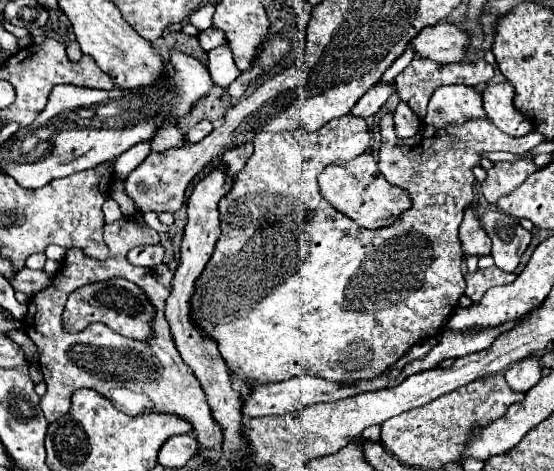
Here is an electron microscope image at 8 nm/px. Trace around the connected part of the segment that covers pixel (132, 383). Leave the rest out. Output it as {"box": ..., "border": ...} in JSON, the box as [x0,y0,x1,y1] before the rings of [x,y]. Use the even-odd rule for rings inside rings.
{"box":[24,217,222,449],"border":[[[122,217],[114,223],[104,225],[104,241],[110,247],[108,261],[92,261],[80,249],[68,249],[64,257],[64,267],[52,279],[52,285],[36,293],[28,303],[28,313],[24,317],[26,335],[34,341],[38,349],[38,363],[48,385],[46,395],[40,405],[48,421],[56,421],[70,411],[72,395],[76,389],[94,389],[106,399],[114,403],[114,407],[126,415],[142,415],[142,413],[166,413],[176,415],[192,425],[192,435],[204,449],[218,449],[222,445],[222,427],[218,427],[212,411],[206,403],[206,395],[194,377],[192,369],[180,359],[172,343],[172,335],[168,323],[164,319],[164,303],[168,297],[168,289],[156,281],[150,269],[136,267],[128,263],[128,251],[136,245],[152,245],[158,243],[160,237],[154,229],[138,225],[132,217]],[[112,277],[124,277],[138,287],[144,289],[144,295],[150,299],[154,307],[152,317],[152,339],[148,343],[128,339],[112,331],[110,327],[86,327],[76,333],[72,339],[78,343],[66,341],[66,331],[60,327],[60,315],[64,311],[64,303],[76,287],[84,287],[94,281],[106,281]]]}

